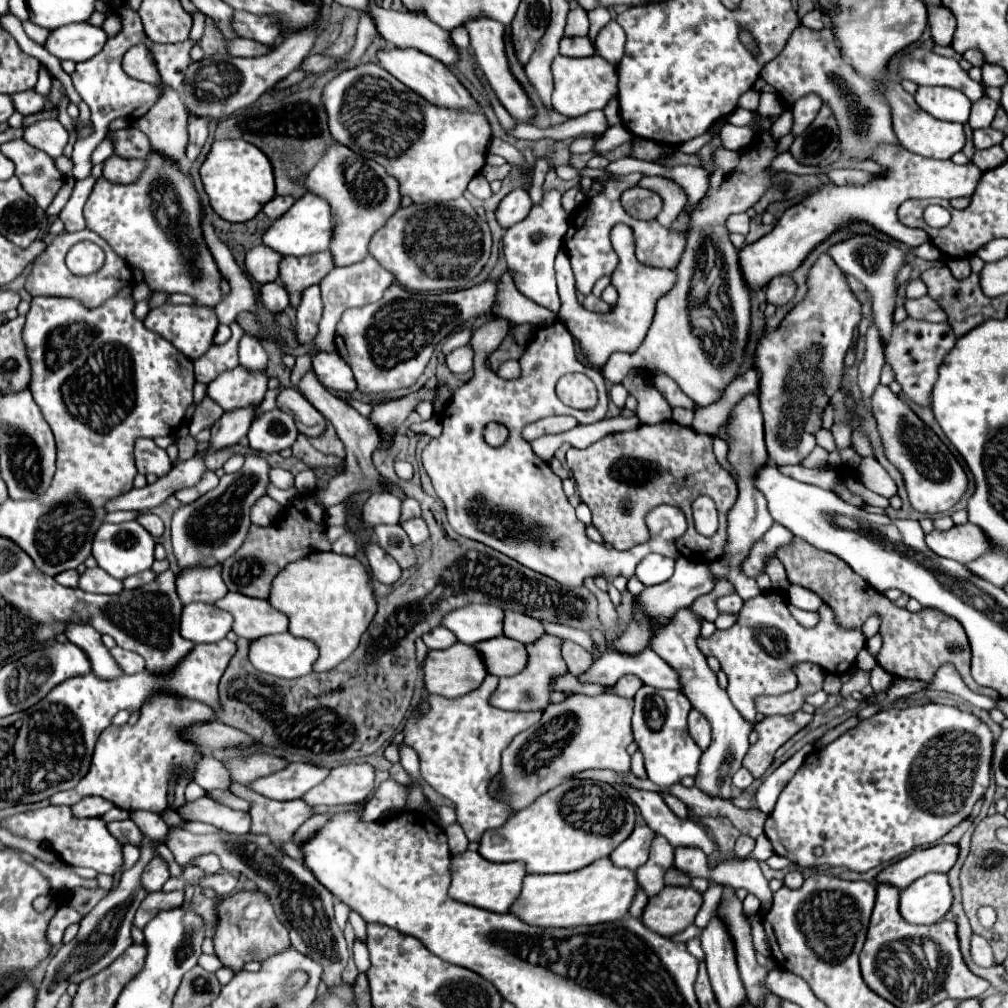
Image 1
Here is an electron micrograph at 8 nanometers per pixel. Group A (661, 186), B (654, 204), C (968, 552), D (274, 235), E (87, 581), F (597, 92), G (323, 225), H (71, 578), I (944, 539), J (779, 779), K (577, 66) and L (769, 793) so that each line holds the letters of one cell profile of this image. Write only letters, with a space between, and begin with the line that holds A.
A
B
C I
D G
E
F K
H
J L

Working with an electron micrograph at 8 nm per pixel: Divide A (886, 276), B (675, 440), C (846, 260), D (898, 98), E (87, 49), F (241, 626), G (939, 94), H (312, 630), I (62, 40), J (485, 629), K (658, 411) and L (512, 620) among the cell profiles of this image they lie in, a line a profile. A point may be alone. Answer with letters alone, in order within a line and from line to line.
A C
B
D
E I
F
G
H
J
K
L

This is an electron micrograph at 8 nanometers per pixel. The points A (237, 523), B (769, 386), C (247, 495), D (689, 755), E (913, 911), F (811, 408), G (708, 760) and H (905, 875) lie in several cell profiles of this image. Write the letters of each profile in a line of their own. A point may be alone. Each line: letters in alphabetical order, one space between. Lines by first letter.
A C
B F
D
E
G
H

